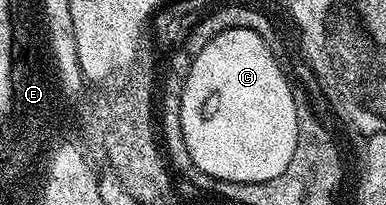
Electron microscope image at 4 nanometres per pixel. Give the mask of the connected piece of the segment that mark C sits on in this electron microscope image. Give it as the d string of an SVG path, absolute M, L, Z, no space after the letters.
M227 29L226 32L218 33L197 56L193 57L193 64L190 65L190 71L183 76L183 87L181 89L181 107L179 121L182 127L182 137L186 141L188 155L194 161L202 173L206 173L215 179L225 179L235 183L261 183L270 181L278 177L290 165L290 157L294 157L294 149L298 145L300 136L300 111L296 107L296 99L292 96L293 84L289 82L283 69L280 67L280 60L276 58L273 48L263 40L252 29Z

